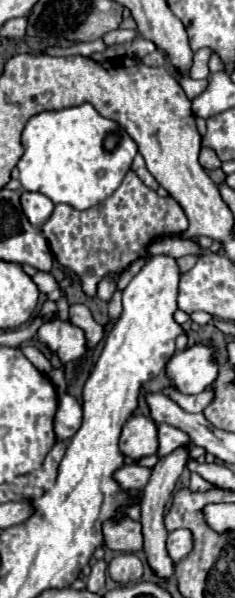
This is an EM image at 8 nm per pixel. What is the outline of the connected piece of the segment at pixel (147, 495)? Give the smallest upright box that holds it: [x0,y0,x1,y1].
[140,450,188,580]

